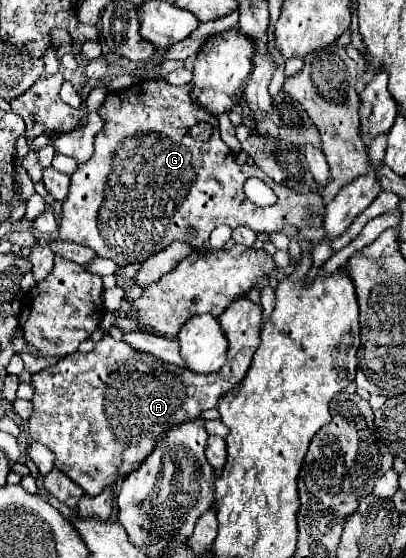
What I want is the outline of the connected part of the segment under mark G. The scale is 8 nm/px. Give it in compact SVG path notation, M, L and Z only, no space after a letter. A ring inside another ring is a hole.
M144 80L130 88L110 92L100 106L98 114L104 118L104 130L94 138L94 156L78 166L72 174L70 194L62 204L62 220L58 230L58 240L76 242L94 248L98 256L112 258L116 264L144 262L152 254L164 250L174 240L192 240L192 246L202 248L208 242L210 232L226 224L230 228L248 226L254 232L280 232L284 224L294 224L296 228L322 226L324 202L320 194L296 194L280 184L274 184L256 166L238 166L234 152L222 142L218 130L218 118L206 114L190 100L192 86L172 86L166 80ZM196 122L212 124L212 136L206 142L190 140L188 130ZM248 178L262 178L278 196L278 204L268 208L258 208L250 202L242 190Z

